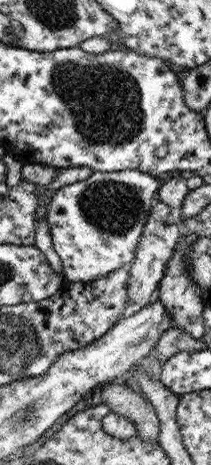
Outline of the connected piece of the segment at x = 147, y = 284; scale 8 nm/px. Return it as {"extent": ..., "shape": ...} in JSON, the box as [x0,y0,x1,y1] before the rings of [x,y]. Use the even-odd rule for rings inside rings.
{"extent":[125,197,179,317],"shape":[[[155,197],[149,218],[138,241],[137,255],[128,266],[130,307],[126,309],[125,317],[135,315],[135,313],[141,311],[151,301],[149,297],[151,297],[153,289],[163,279],[163,275],[166,275],[165,267],[167,267],[167,263],[170,263],[169,259],[173,255],[173,247],[177,245],[177,239],[179,239],[179,229],[177,229],[175,219],[171,217],[169,207]]]}

